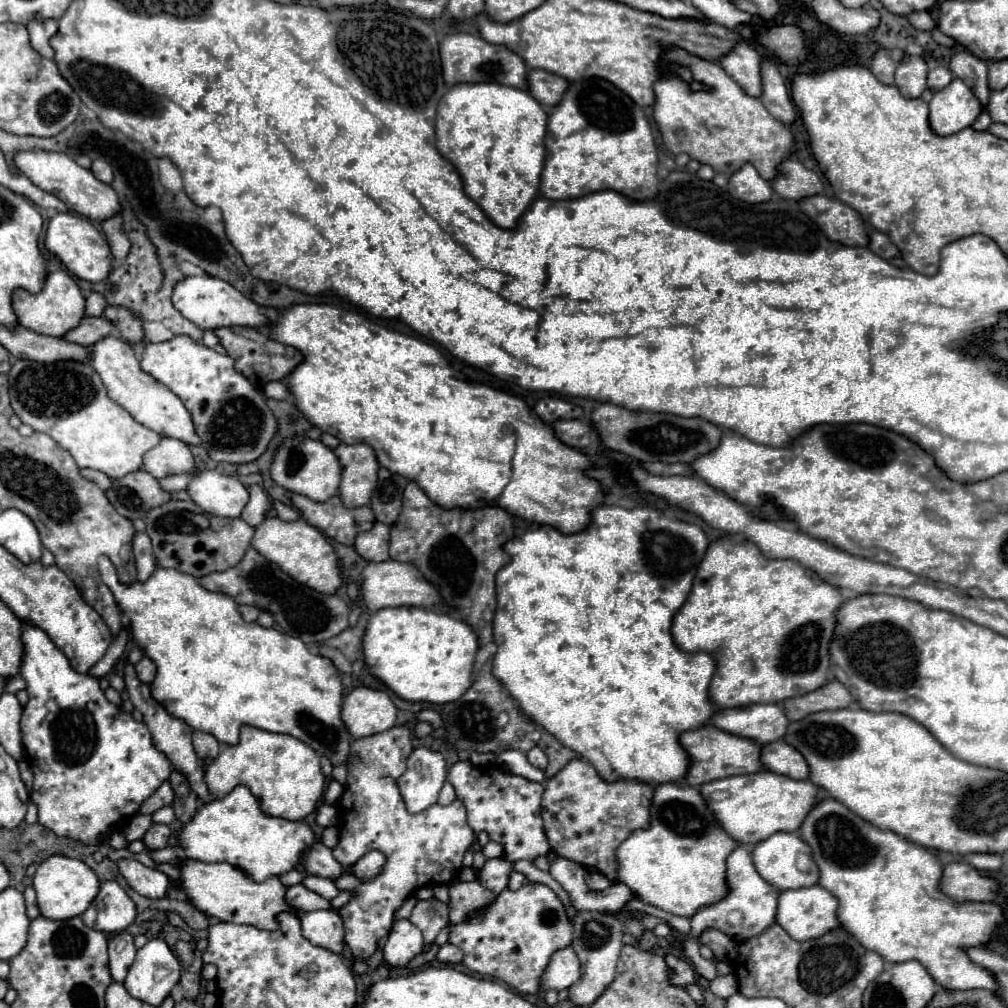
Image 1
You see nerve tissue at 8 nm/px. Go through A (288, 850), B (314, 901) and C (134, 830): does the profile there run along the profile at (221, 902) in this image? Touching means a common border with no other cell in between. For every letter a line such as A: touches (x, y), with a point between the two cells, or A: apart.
A: touches (235, 866)
B: touches (289, 903)
C: apart

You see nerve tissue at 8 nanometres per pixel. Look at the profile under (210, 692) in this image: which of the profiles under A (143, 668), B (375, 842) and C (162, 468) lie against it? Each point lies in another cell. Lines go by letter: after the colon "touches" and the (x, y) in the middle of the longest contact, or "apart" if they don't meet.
A: touches (155, 664)
B: touches (351, 753)
C: apart

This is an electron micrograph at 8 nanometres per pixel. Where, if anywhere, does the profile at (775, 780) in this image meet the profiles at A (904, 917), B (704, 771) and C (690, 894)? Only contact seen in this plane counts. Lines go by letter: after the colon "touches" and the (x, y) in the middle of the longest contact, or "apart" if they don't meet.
A: touches (808, 814)
B: touches (732, 776)
C: touches (716, 818)

